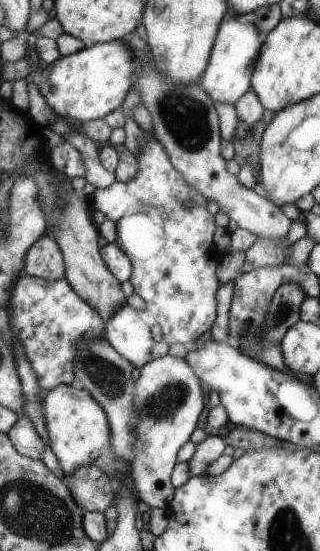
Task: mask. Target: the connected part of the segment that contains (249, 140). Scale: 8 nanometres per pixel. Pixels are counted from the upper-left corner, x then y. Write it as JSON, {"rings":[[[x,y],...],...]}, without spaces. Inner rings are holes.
{"rings":[[[264,110],[261,118],[253,124],[245,124],[238,120],[234,134],[229,140],[234,148],[233,160],[239,166],[243,163],[249,164],[256,178],[261,172],[261,136],[271,118],[273,118],[273,113]]]}

